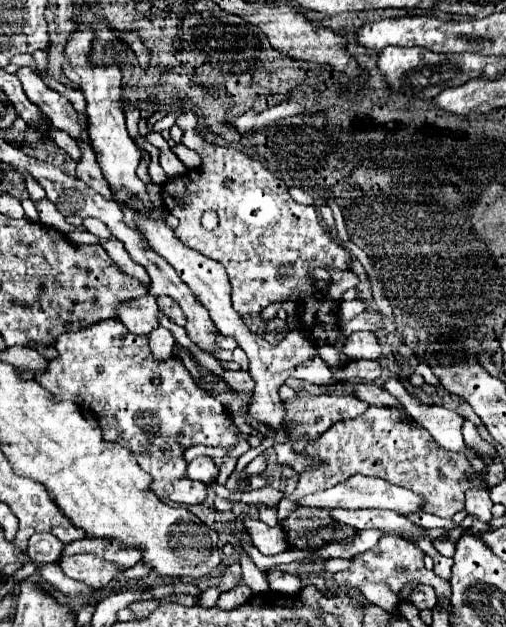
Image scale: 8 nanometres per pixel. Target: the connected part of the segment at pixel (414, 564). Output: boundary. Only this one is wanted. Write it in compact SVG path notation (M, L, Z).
M385 535L375 549L371 549L371 551L359 555L357 559L353 559L353 565L347 571L335 573L333 575L333 583L335 585L351 585L351 587L357 587L363 581L383 581L383 583L387 583L391 587L393 593L399 593L405 583L419 581L419 583L431 585L437 591L437 597L443 599L439 605L443 609L451 611L451 603L449 603L451 587L449 587L449 583L443 581L441 577L437 577L433 571L427 571L425 565L423 565L423 557L425 557L425 553L421 549L417 549L411 541L405 541L405 539L393 537L393 535Z

